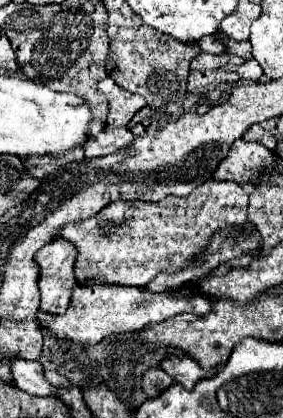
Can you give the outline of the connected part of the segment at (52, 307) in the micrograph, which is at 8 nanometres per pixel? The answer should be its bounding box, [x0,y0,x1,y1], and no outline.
[34,241,76,315]

